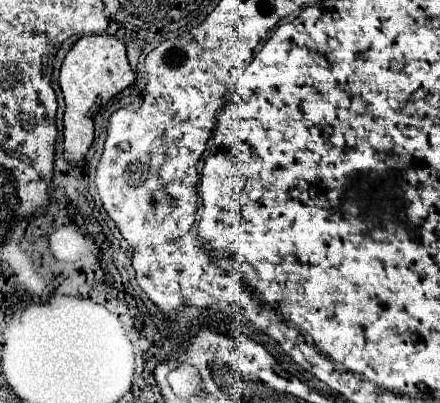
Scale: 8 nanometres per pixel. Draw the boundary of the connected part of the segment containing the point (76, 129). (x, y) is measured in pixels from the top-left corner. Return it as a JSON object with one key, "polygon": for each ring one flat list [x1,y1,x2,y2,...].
{"polygon":[[110,35,80,37,74,43,74,47,68,51,60,67,60,87,66,101,62,149,70,165,78,165,94,141,94,121,90,117,94,103,98,100,101,106,104,106,114,95,130,87,134,79,136,75,128,63,126,45,118,37,110,37]]}

